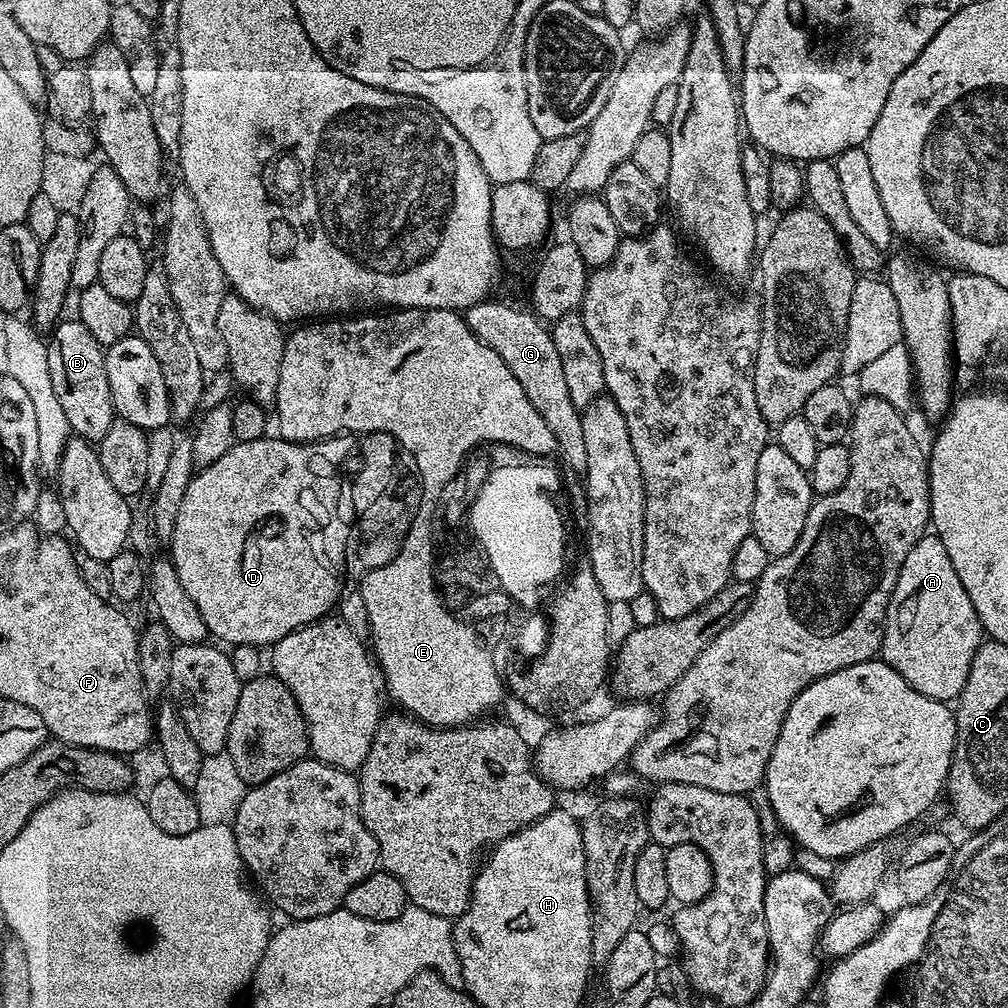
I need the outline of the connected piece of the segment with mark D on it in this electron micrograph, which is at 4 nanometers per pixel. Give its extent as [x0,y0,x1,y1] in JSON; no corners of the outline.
[170,432,397,646]

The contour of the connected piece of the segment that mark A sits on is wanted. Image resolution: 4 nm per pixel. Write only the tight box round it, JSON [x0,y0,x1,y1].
[879,534,985,702]

